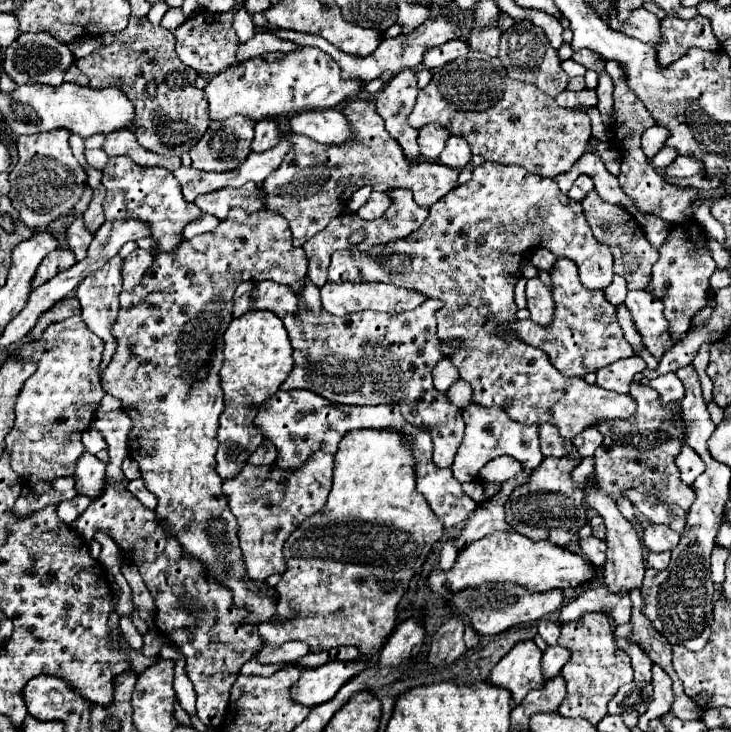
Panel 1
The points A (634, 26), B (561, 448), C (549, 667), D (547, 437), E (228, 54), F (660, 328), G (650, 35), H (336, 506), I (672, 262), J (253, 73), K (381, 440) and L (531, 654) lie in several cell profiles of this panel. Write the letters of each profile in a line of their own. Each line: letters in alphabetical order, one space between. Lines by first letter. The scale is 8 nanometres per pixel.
A G
B D
C
E
F
H K
I
J
L

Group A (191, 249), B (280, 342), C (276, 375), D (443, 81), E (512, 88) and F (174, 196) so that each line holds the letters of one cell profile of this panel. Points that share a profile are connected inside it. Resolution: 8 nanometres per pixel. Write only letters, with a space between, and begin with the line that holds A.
A
B C
D E
F

